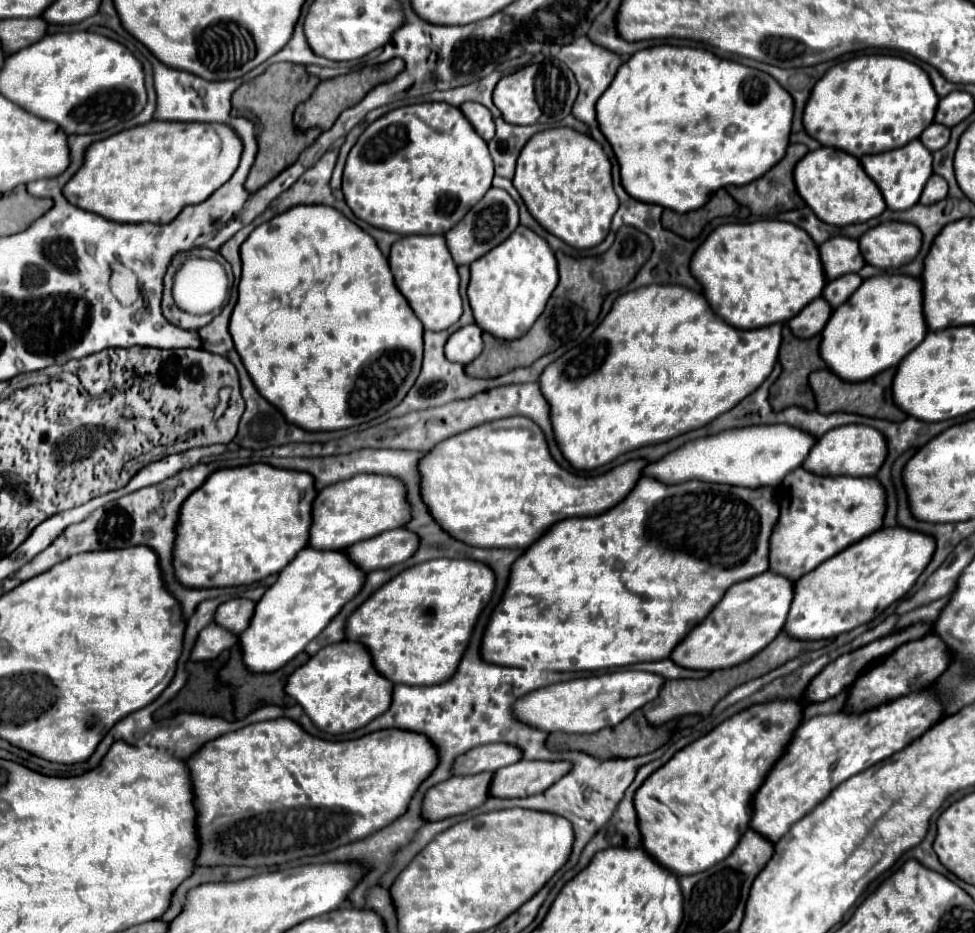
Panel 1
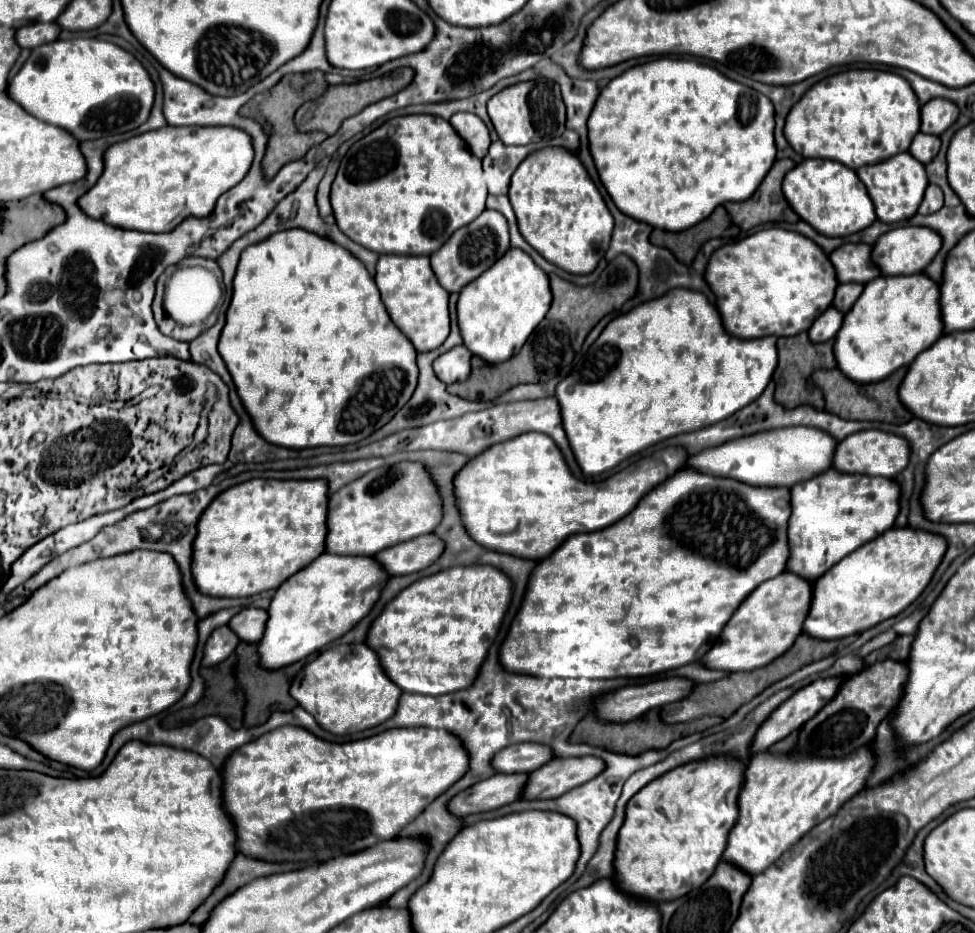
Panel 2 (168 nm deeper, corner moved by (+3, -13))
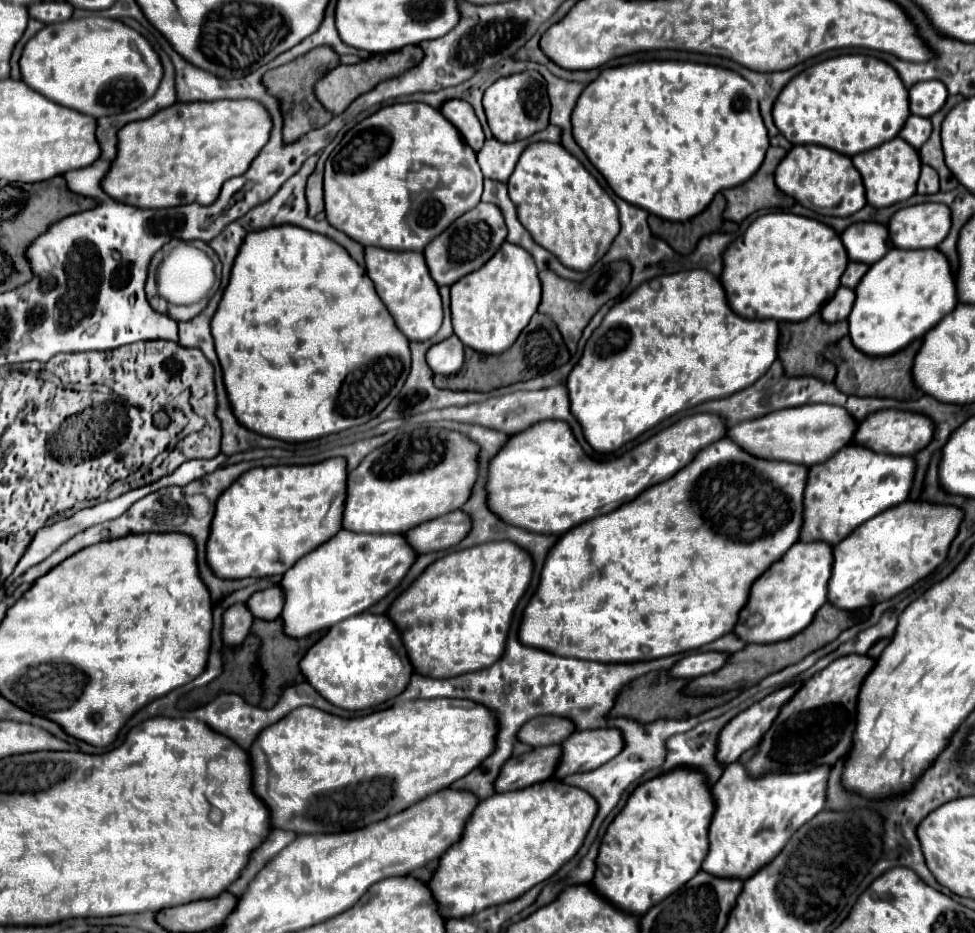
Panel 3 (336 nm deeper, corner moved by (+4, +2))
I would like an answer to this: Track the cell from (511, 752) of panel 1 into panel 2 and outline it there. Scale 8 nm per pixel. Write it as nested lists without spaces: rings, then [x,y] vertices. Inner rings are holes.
[[[515,744],[497,752],[491,760],[491,766],[499,774],[529,774],[547,764],[551,758],[553,752],[543,744]]]

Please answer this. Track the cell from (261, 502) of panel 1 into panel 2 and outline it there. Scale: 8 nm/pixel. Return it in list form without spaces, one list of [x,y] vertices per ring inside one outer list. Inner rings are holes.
[[[247,480],[223,490],[197,522],[191,574],[207,596],[243,598],[279,588],[325,550],[327,482]]]

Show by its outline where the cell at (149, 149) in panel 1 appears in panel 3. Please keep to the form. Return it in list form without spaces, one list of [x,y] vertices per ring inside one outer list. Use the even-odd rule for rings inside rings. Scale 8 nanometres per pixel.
[[[222,99],[222,101],[206,101],[206,103],[198,103],[198,101],[192,101],[192,103],[174,103],[166,109],[160,109],[156,111],[152,117],[148,119],[142,119],[142,121],[132,121],[128,125],[124,125],[120,131],[118,131],[118,155],[112,163],[112,169],[108,171],[108,175],[104,177],[102,181],[102,189],[114,197],[116,201],[122,201],[122,203],[128,203],[128,205],[134,205],[134,207],[142,207],[142,209],[164,209],[164,207],[176,207],[176,205],[186,205],[186,203],[202,203],[202,205],[210,205],[218,199],[218,193],[222,189],[222,183],[232,179],[232,177],[238,177],[238,175],[244,175],[250,167],[250,163],[256,159],[256,155],[262,151],[262,147],[268,143],[270,139],[270,129],[272,129],[272,121],[270,121],[270,115],[268,111],[254,99]]]

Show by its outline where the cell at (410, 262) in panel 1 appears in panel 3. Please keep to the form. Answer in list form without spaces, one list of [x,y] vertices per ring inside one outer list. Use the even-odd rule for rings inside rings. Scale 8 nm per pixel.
[[[366,247],[364,265],[366,265],[366,275],[372,279],[378,297],[394,317],[398,329],[410,341],[426,341],[434,337],[442,325],[442,301],[438,285],[432,281],[428,267],[424,263],[424,255],[416,251],[400,253],[378,247]]]

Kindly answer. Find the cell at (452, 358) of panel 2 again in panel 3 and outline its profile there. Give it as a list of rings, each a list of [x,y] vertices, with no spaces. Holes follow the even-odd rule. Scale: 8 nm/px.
[[[452,335],[442,343],[436,343],[426,353],[428,367],[438,375],[452,375],[456,373],[464,363],[464,345],[462,341]]]

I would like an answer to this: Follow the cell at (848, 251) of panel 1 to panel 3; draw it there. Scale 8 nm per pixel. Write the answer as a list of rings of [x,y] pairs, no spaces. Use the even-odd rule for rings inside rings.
[[[852,223],[842,233],[842,243],[850,261],[860,261],[866,265],[880,261],[892,249],[888,227],[882,223]]]

